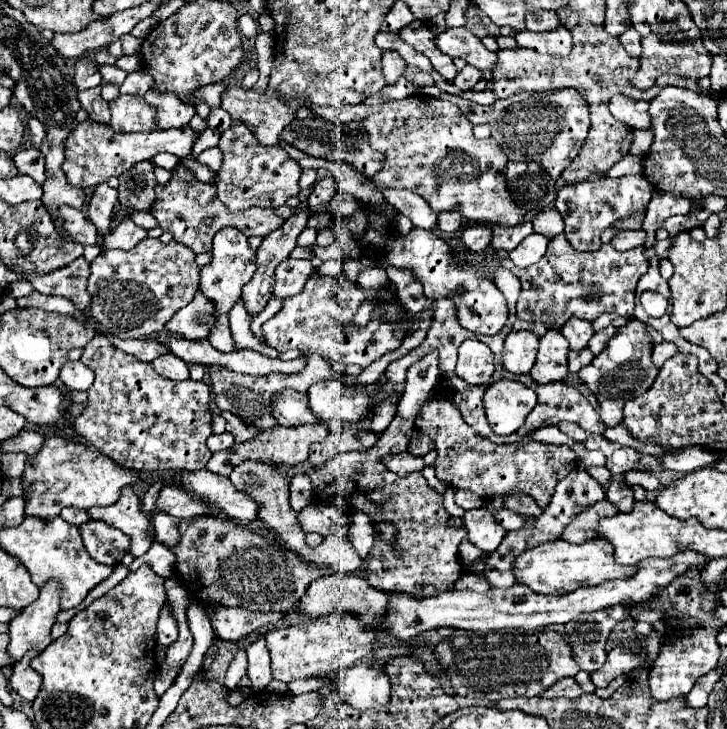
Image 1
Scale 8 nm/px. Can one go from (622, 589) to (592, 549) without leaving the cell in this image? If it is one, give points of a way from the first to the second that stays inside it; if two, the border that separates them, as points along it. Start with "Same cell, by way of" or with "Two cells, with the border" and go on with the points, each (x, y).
Two cells, with the border (520, 583), (539, 594), (565, 596), (565, 594), (574, 592), (577, 588), (598, 586), (603, 582), (633, 577), (638, 572), (638, 565)

